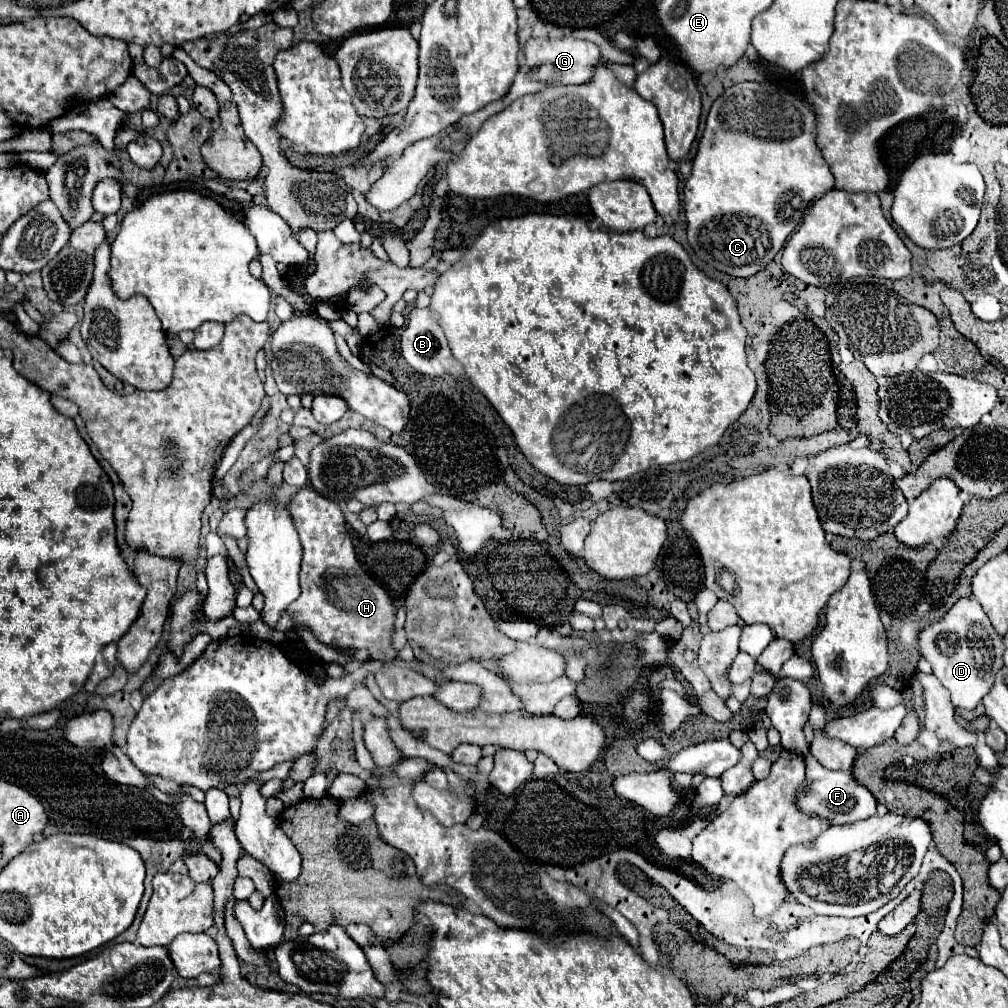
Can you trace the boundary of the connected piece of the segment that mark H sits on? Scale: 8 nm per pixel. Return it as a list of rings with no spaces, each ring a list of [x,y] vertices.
[[[302,487],[302,491],[296,493],[296,497],[290,503],[292,519],[296,523],[300,543],[304,547],[304,559],[300,569],[300,597],[286,609],[292,623],[298,629],[310,629],[314,637],[334,649],[352,649],[360,651],[366,649],[372,659],[394,663],[398,661],[398,651],[392,647],[392,635],[394,635],[394,621],[396,621],[396,599],[376,581],[374,577],[368,577],[368,571],[362,569],[360,561],[356,559],[348,527],[344,521],[344,515],[338,507],[338,503],[320,497],[316,491],[308,491],[310,487]]]

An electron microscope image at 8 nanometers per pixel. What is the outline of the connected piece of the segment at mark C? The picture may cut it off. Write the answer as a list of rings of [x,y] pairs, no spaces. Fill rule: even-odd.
[[[736,83],[714,101],[698,143],[692,175],[684,185],[684,217],[690,247],[702,261],[734,277],[750,277],[764,269],[798,227],[812,199],[834,189],[830,167],[824,163],[816,143],[812,109],[796,97],[760,91],[756,85]]]

